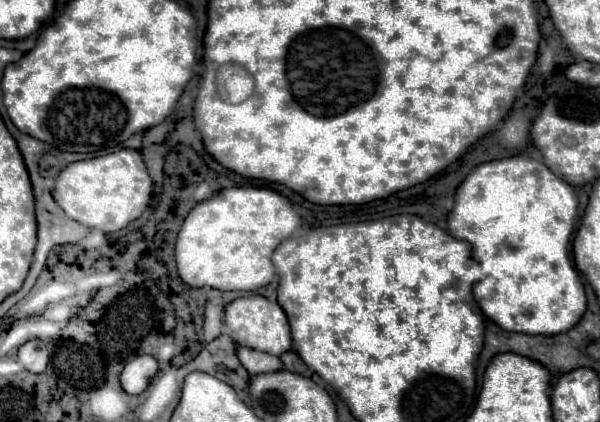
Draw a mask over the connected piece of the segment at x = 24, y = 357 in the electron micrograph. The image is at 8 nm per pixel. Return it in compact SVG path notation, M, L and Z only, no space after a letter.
M40 339L28 341L18 349L18 361L30 371L30 373L42 373L50 361L50 353L46 345Z

